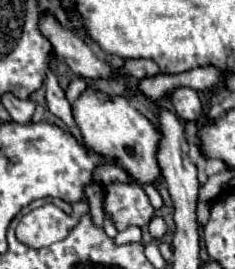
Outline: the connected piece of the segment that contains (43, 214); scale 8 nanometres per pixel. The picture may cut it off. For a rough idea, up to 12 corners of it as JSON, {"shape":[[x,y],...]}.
{"shape":[[72,203],[66,215],[50,205],[24,215],[20,243],[50,247],[80,223],[88,203]]}

